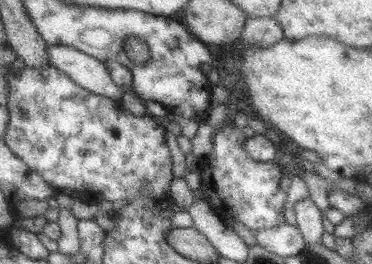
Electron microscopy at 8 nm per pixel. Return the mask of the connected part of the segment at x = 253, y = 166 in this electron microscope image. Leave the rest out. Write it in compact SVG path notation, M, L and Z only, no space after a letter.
M233 119L215 130L212 136L215 159L198 159L203 199L211 204L211 208L229 228L233 228L236 223L242 223L253 231L283 225L287 195L280 186L282 165L276 160L264 162L247 155L244 148L247 138L243 130L235 126Z

